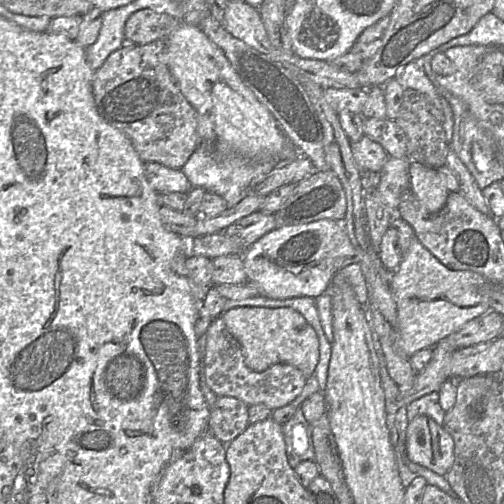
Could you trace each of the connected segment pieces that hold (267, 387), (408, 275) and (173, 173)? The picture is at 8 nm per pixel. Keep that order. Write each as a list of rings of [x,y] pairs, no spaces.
[[[219,317],[215,318],[205,334],[199,339],[202,355],[202,380],[217,396],[229,396],[241,400],[248,406],[263,404],[275,410],[290,404],[302,391],[307,377],[289,364],[274,364],[256,372],[249,369],[239,342],[227,330]]]
[[[416,236],[408,250],[402,253],[401,262],[393,271],[388,286],[397,309],[397,347],[408,357],[419,350],[435,347],[441,340],[460,329],[469,320],[494,311],[491,307],[491,298],[501,287],[500,284],[494,283],[476,272],[447,268],[422,246]]]
[[[153,162],[144,163],[146,179],[156,192],[181,192],[187,193],[192,186],[181,169],[165,167]]]

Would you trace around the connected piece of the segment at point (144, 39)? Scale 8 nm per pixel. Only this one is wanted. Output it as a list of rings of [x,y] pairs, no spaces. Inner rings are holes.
[[[145,8],[134,12],[126,21],[124,37],[137,45],[166,38],[182,21],[164,13]]]

